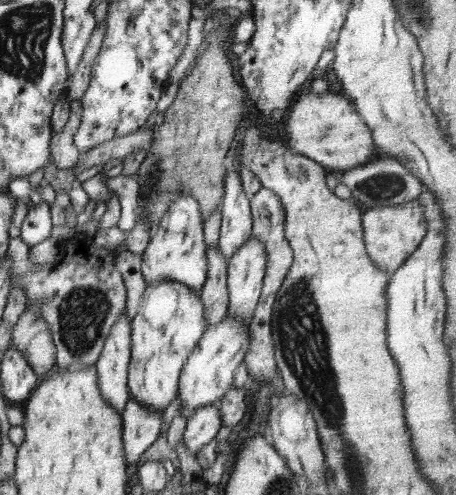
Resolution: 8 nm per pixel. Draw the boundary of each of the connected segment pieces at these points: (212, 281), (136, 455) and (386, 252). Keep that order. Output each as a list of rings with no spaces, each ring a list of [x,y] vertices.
[[[219,244],[216,246],[206,245],[206,259],[208,266],[206,282],[201,290],[202,302],[206,314],[207,326],[216,326],[222,322],[229,309],[229,292],[227,289],[227,263],[220,254]]]
[[[129,396],[129,402],[124,410],[122,418],[123,431],[122,442],[124,442],[124,458],[126,464],[138,462],[142,454],[156,442],[162,424],[162,413],[154,413],[151,409],[137,404],[137,401]]]
[[[418,197],[406,203],[364,210],[363,235],[366,252],[378,269],[394,272],[422,244],[426,236],[424,207]]]

